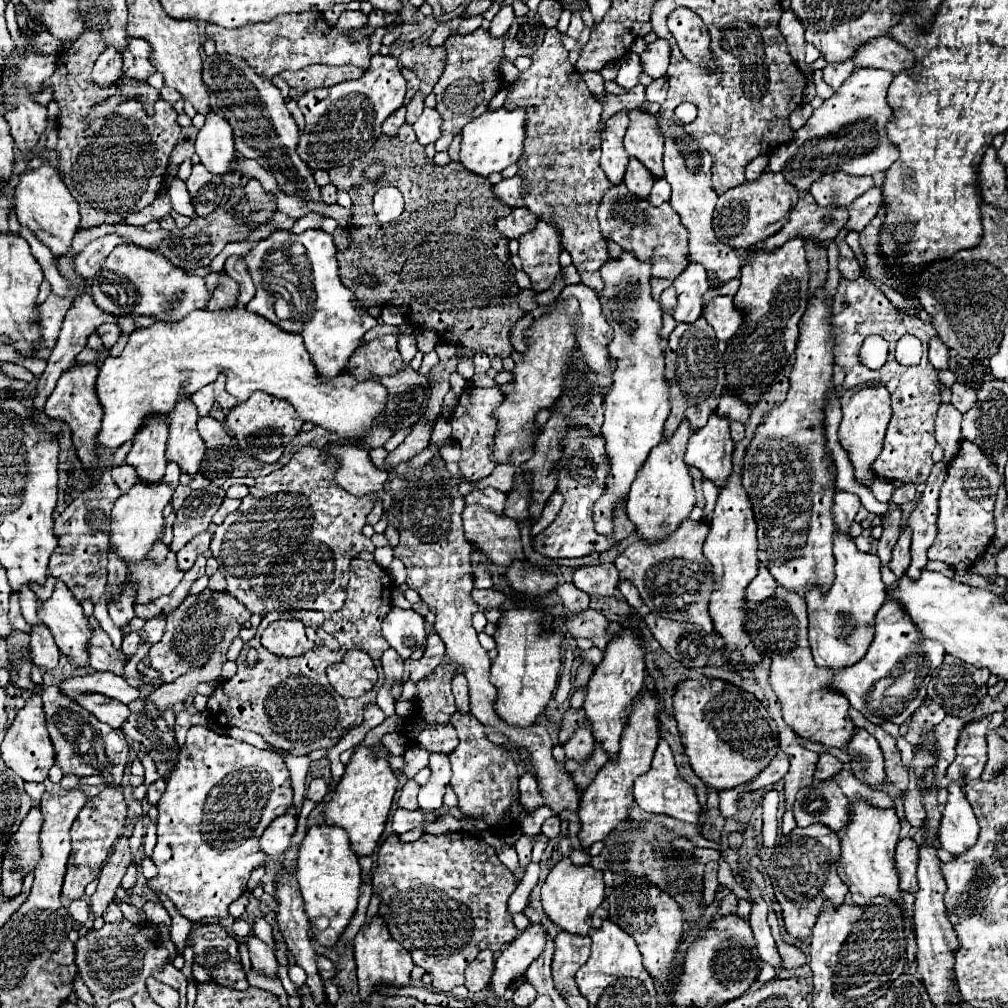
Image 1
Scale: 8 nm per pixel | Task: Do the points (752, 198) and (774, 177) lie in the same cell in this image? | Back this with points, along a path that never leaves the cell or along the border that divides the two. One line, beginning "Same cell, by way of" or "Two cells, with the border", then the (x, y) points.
Same cell, by way of (760, 187)

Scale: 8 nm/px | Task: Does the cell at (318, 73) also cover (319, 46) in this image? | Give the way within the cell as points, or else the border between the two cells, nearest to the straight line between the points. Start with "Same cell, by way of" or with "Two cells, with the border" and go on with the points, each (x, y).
Two cells, with the border (279, 75), (284, 71), (302, 70), (316, 63), (333, 66), (353, 65), (354, 67), (362, 68), (364, 71)

